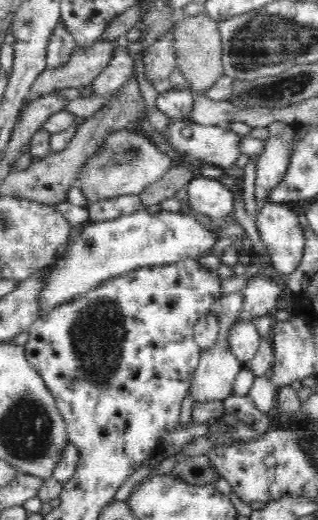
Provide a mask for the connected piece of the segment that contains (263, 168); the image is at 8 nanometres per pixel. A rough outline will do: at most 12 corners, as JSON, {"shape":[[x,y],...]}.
{"shape":[[272,121],[256,163],[261,213],[287,171],[285,141],[293,130]]}

